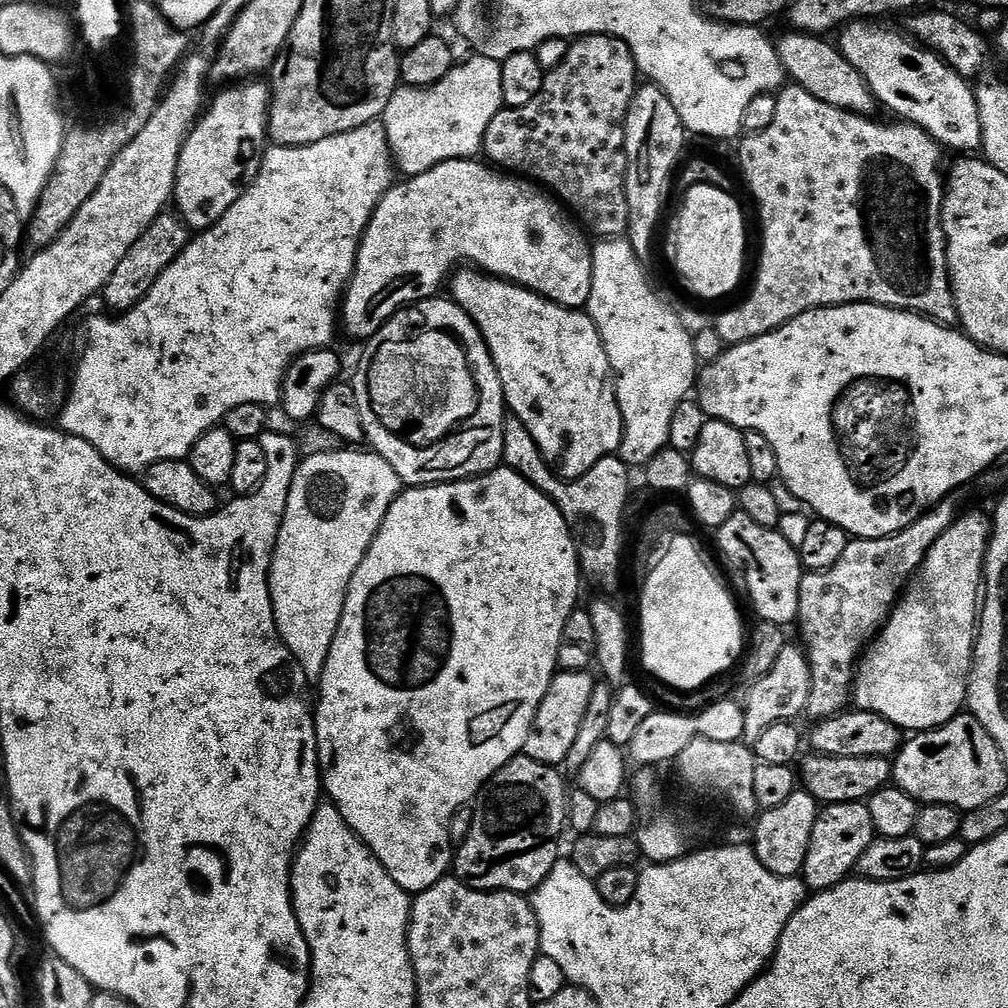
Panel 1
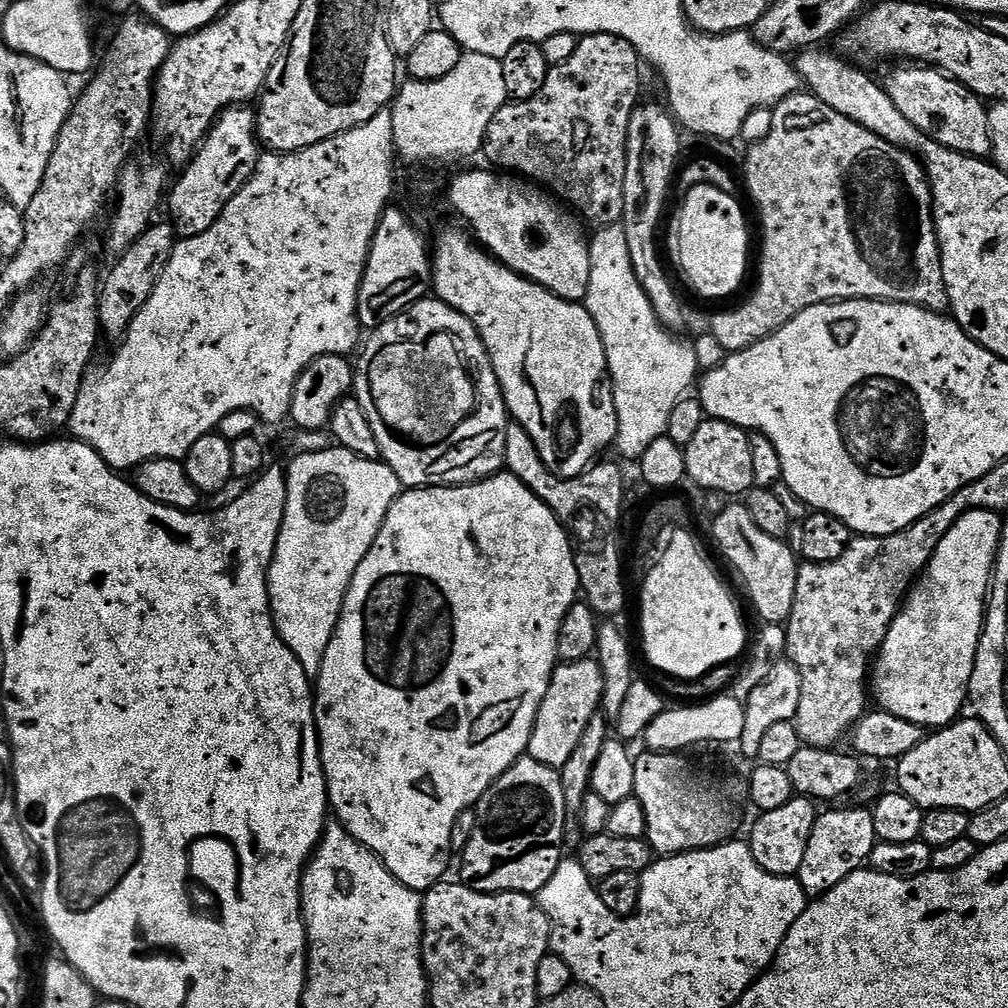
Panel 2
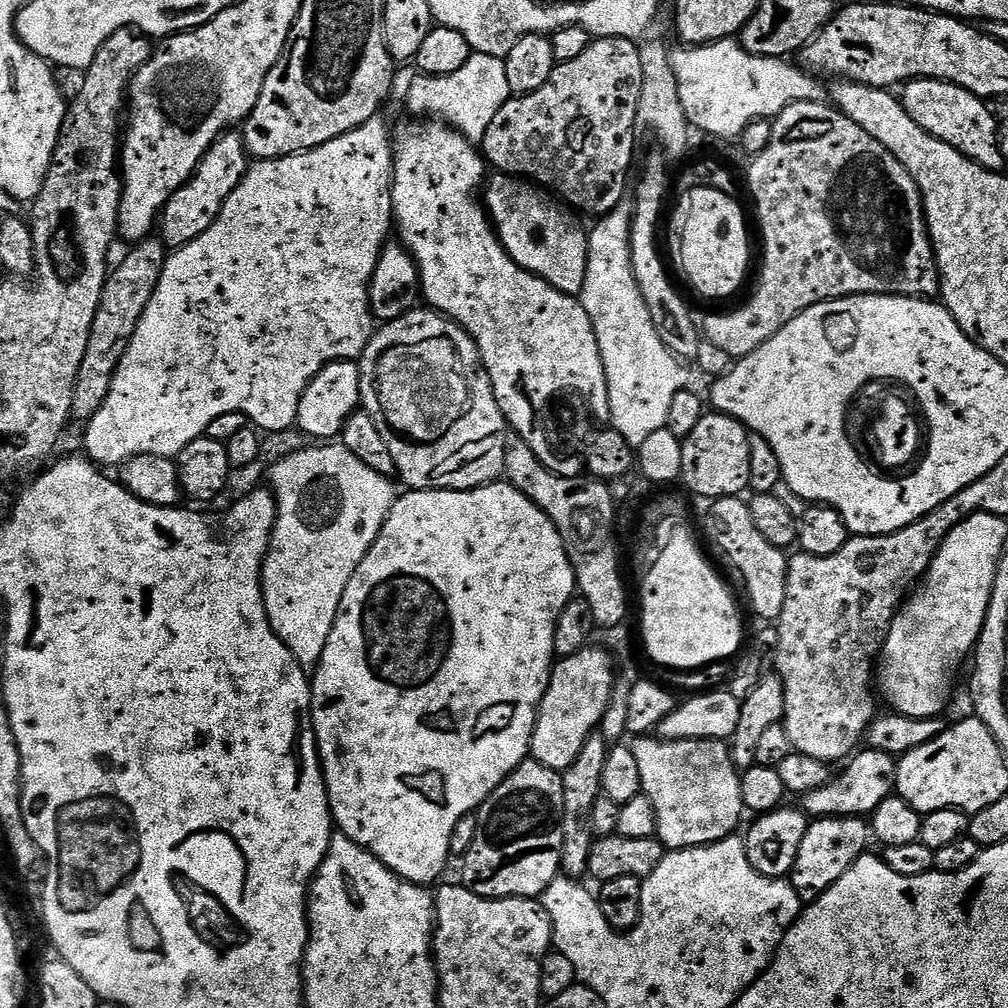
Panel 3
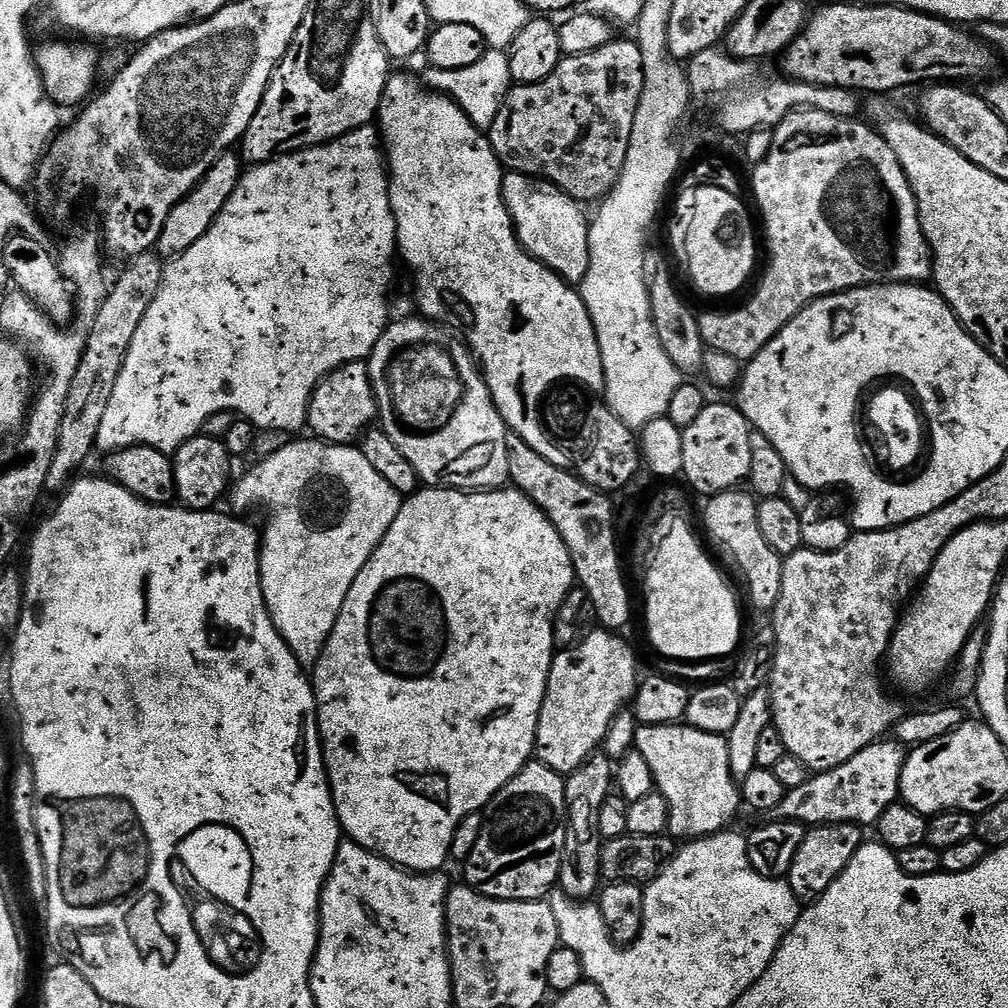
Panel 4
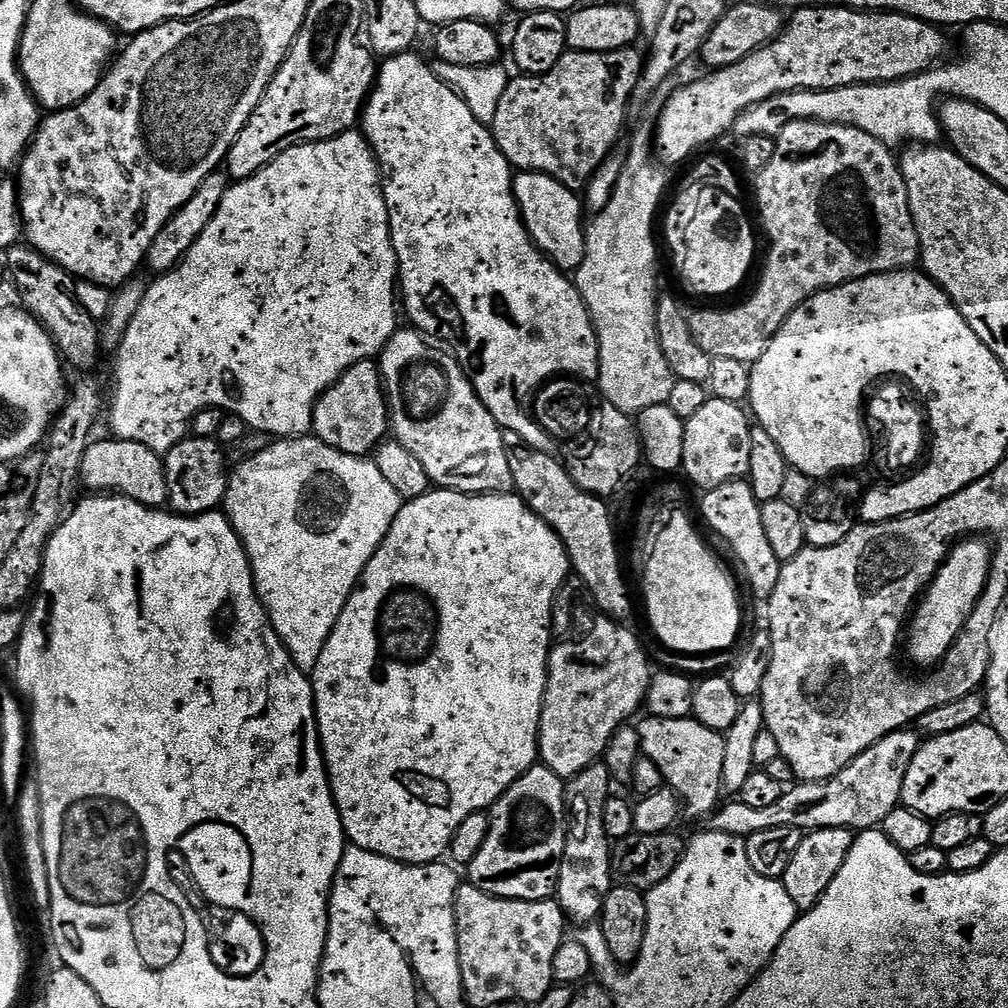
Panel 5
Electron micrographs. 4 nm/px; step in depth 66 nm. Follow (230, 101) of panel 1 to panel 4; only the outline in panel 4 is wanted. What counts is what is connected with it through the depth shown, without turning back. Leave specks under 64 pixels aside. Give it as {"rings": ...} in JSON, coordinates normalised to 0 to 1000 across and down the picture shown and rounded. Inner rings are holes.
{"rings":[[[227,149],[215,157],[212,165],[204,169],[204,173],[188,188],[188,192],[185,192],[185,196],[181,196],[181,200],[177,200],[173,208],[169,208],[169,216],[165,216],[165,224],[161,224],[161,232],[157,232],[157,240],[153,247],[156,254],[160,256],[180,254],[186,246],[192,244],[192,240],[196,240],[196,236],[200,236],[200,232],[204,232],[204,228],[208,228],[220,204],[226,199],[228,192],[232,192],[240,174],[239,156],[235,152],[234,156],[232,152],[233,150]]]}

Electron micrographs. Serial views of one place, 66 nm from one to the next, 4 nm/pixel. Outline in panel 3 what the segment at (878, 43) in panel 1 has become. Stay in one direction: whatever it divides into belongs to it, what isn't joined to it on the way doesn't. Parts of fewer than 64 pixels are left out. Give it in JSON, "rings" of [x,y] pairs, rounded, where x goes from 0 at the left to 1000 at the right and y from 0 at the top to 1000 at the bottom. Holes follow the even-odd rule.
{"rings":[[[902,79],[896,84],[895,102],[898,109],[927,137],[946,145],[958,157],[983,171],[996,171],[998,156],[992,148],[993,124],[988,123],[988,115],[979,107],[977,100],[965,91],[940,83],[938,79]]]}

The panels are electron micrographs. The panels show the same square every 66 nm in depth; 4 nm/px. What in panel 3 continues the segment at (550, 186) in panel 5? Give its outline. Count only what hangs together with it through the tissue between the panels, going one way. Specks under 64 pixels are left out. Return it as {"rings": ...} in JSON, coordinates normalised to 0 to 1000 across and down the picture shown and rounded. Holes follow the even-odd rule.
{"rings":[[[492,173],[489,176],[479,191],[478,198],[492,233],[500,242],[506,256],[510,256],[510,260],[514,260],[514,264],[518,264],[523,270],[537,274],[555,290],[574,295],[581,280],[583,263],[581,226],[570,218],[572,215],[551,193],[537,188],[531,182],[503,173]]]}

